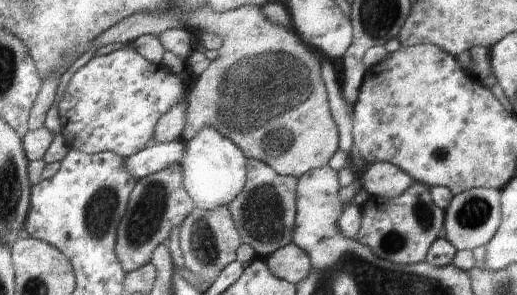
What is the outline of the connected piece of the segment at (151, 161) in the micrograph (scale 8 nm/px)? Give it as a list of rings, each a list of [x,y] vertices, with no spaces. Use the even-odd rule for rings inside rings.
[[[176,140],[170,143],[154,141],[148,143],[148,147],[144,147],[144,150],[126,157],[126,161],[124,161],[126,171],[134,179],[139,180],[146,175],[168,169],[168,165],[180,163],[186,153],[182,142],[182,140]]]

